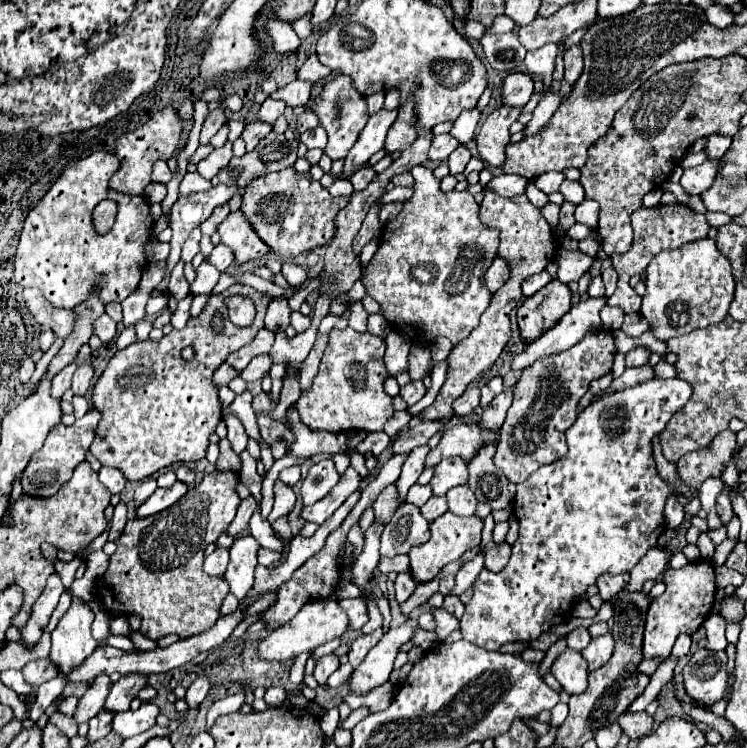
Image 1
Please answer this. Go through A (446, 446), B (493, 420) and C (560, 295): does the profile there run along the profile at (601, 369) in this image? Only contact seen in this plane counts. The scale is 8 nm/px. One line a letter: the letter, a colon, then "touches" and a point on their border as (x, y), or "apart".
A: touches (499, 437)
B: touches (509, 407)
C: apart

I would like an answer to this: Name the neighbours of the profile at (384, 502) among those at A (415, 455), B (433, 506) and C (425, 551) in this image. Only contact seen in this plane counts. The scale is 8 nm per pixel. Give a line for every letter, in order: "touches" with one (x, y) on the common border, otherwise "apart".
A: touches (397, 493)
B: apart
C: apart

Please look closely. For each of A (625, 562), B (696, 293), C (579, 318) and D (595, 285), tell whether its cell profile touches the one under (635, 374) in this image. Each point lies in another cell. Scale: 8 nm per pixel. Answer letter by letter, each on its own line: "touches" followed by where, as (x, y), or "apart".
A: touches (632, 385)
B: apart
C: apart
D: apart

